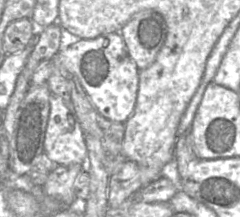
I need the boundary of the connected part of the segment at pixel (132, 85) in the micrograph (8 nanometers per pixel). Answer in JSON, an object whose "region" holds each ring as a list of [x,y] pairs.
{"region":[[[119,32],[81,39],[70,46],[63,46],[57,55],[42,62],[34,72],[30,88],[46,83],[59,63],[77,77],[96,110],[106,119],[125,123],[133,114],[139,86],[139,69],[129,56],[123,37]]]}

